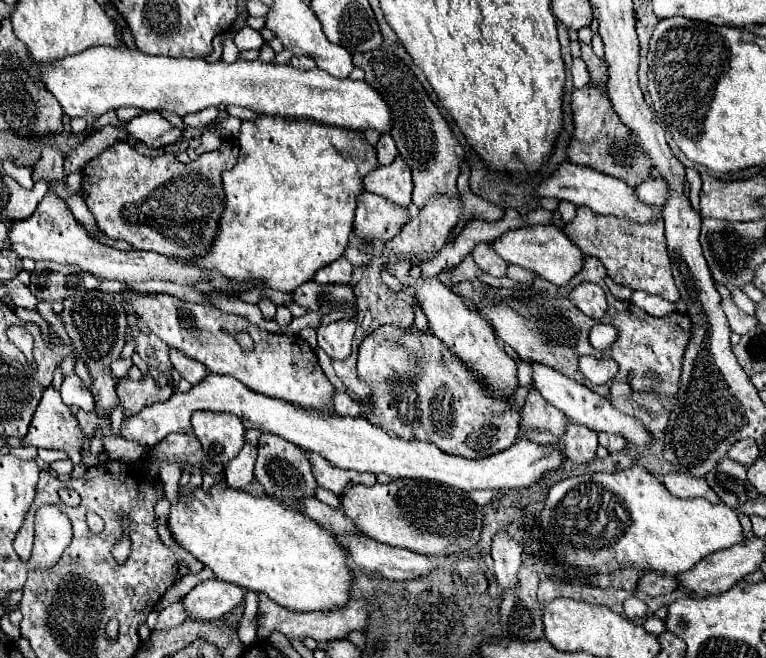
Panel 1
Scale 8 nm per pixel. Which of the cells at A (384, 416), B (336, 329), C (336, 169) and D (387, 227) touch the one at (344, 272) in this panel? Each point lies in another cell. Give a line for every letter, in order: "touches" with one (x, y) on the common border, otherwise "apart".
A: apart
B: apart
C: touches (326, 265)
D: apart

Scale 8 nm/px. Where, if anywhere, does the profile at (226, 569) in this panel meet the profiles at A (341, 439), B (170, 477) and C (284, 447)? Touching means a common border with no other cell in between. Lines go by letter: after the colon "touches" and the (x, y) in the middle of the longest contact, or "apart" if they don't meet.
A: apart
B: touches (178, 497)
C: touches (281, 503)

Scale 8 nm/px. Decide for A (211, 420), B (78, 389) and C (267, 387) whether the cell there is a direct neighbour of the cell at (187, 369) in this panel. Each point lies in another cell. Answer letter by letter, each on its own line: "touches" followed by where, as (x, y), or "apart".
A: apart
B: apart
C: touches (190, 357)

